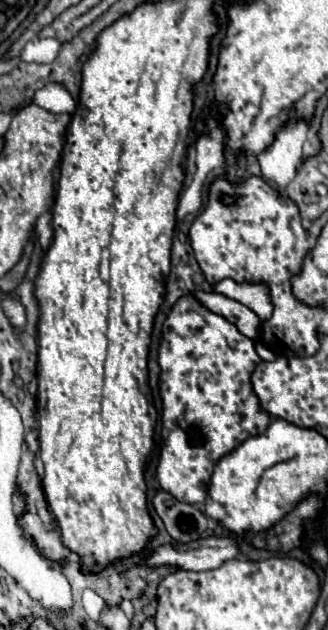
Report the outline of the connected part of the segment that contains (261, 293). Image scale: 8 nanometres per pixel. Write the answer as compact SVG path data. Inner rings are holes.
M224 279L214 285L214 291L250 307L262 321L266 321L274 311L270 289L266 283L250 283L250 281L236 283L234 279Z

